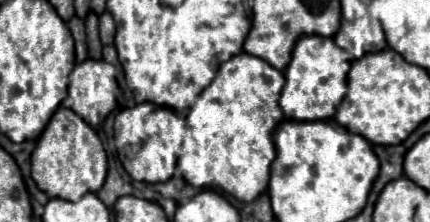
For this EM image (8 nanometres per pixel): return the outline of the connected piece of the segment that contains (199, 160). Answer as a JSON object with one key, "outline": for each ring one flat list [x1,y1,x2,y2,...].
{"outline":[[234,16,229,21,230,35,226,35,226,40,214,42,214,60,224,64,218,68,218,74,210,86,202,90,196,104,184,114,186,132,176,154,174,174,178,164,182,177,190,186,218,188,234,196,238,202,252,202,262,192,266,192,270,164,276,158,272,136,284,120,284,114,278,106,284,74,272,68,266,60,240,52,244,42,236,42,236,50,228,52,228,38,234,38,234,32,240,30,234,28]]}

